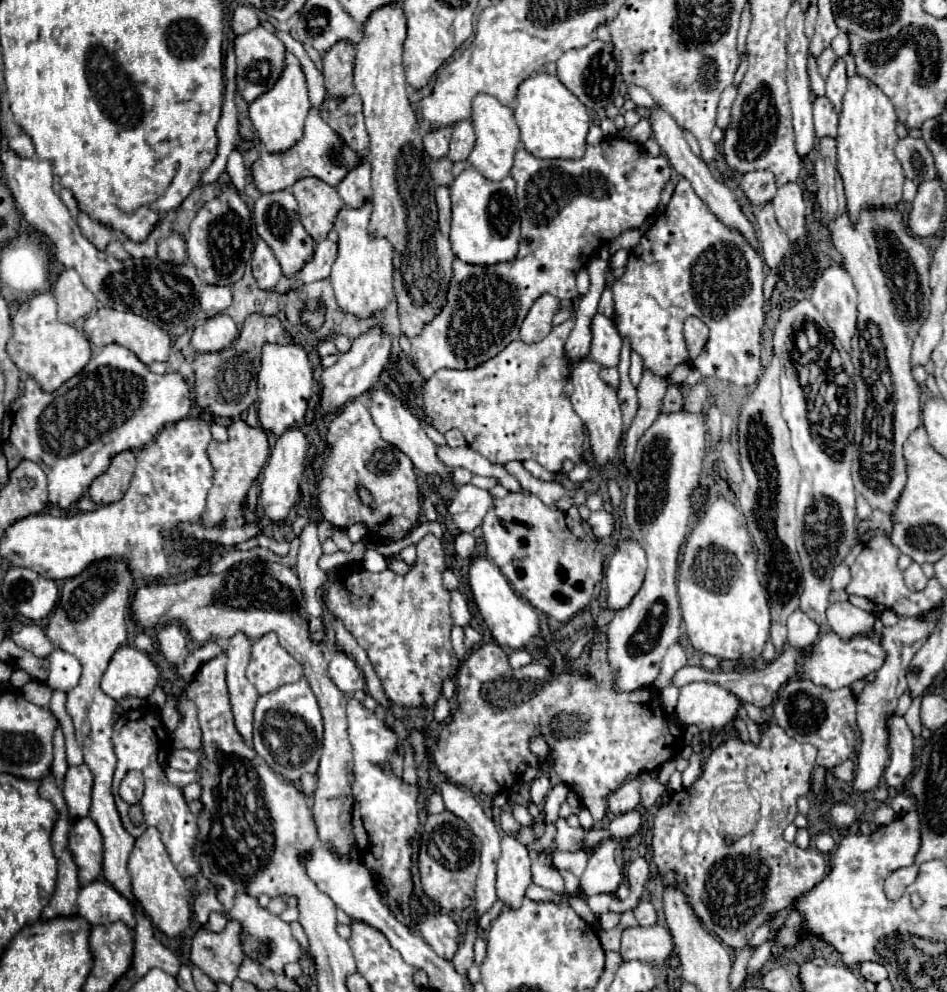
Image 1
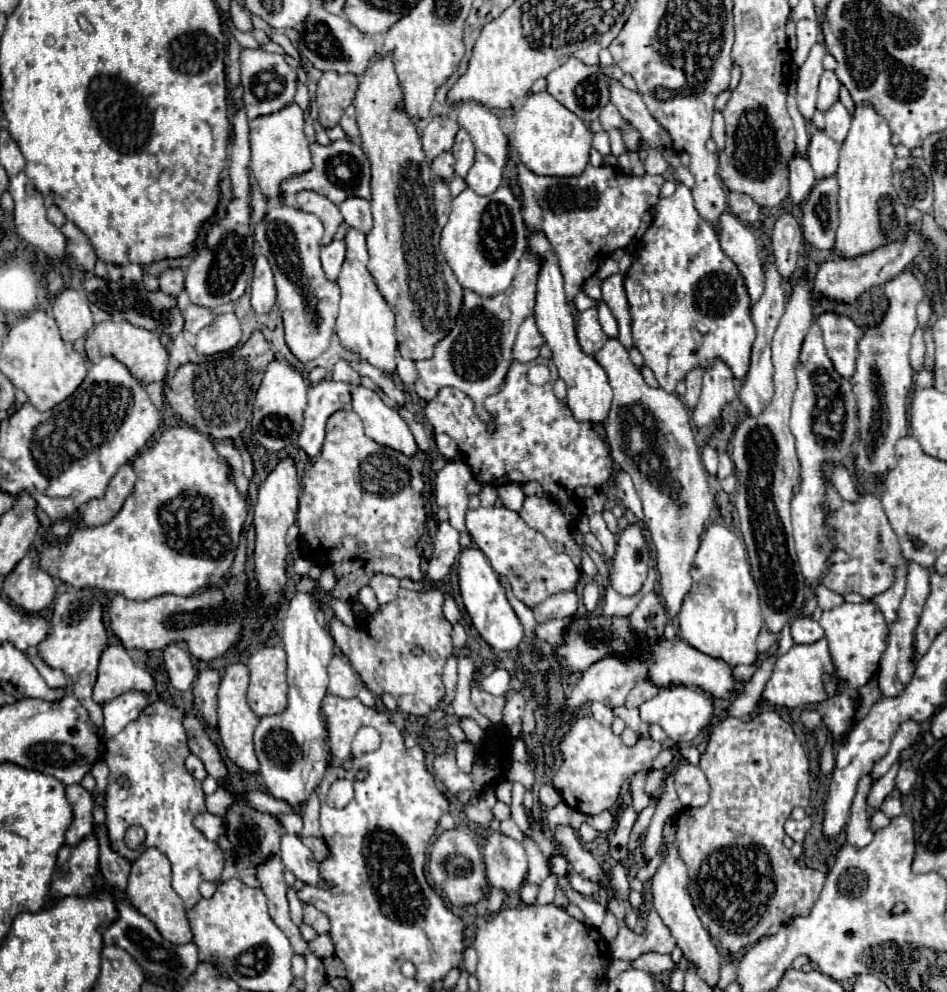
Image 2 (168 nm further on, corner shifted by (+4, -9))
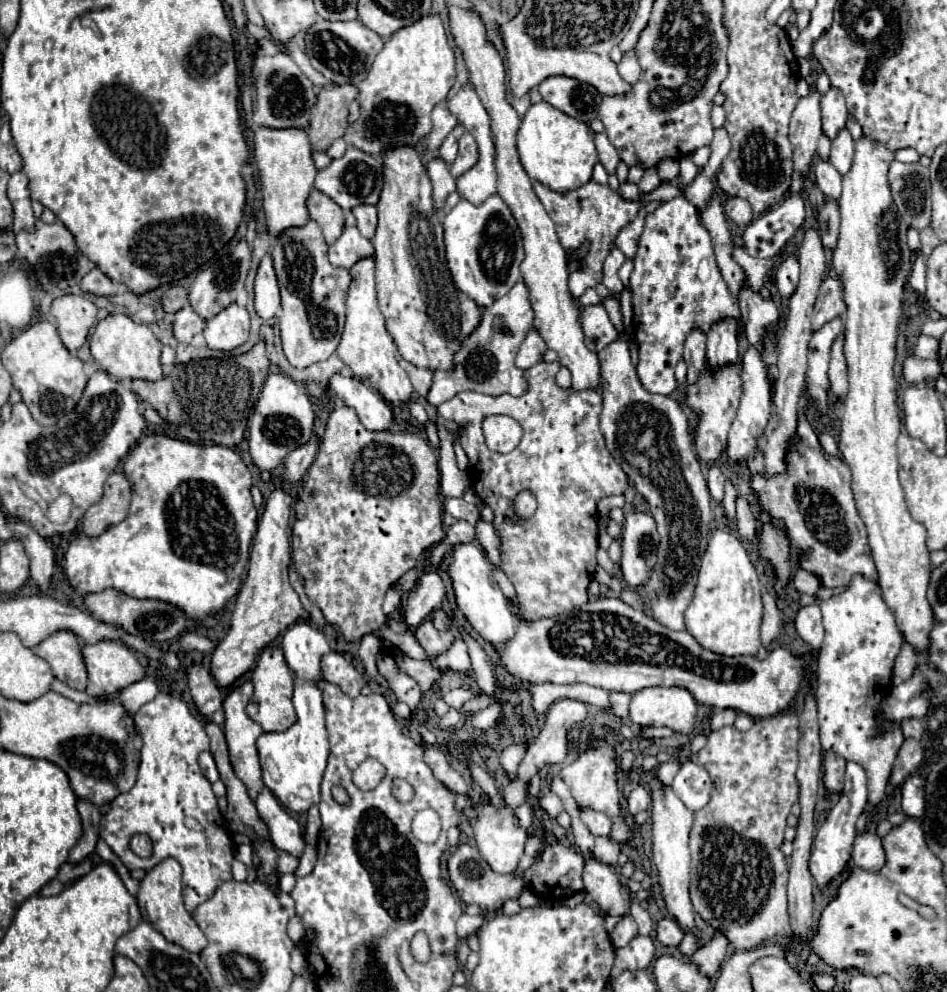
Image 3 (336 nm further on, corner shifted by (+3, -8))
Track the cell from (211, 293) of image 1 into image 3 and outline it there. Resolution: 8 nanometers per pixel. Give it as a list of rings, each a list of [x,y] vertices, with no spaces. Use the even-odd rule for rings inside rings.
[[[184,306],[182,310],[178,310],[172,318],[172,328],[174,328],[174,336],[188,344],[192,340],[194,334],[200,334],[204,330],[204,318],[196,316],[196,312],[192,312],[190,306]]]

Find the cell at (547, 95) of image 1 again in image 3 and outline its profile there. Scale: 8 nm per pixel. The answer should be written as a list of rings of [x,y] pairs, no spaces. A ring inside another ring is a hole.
[[[544,100],[532,104],[522,118],[518,130],[518,152],[526,174],[556,192],[568,192],[584,186],[592,176],[594,164],[598,162],[592,130],[584,122],[552,108],[552,104]]]

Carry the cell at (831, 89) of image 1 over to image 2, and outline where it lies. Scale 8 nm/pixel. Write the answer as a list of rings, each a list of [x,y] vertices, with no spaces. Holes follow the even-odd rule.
[[[837,101],[827,113],[825,113],[827,125],[825,125],[825,133],[837,143],[841,145],[849,133],[849,125],[851,125],[851,117],[847,113],[847,109],[843,107],[841,101]]]

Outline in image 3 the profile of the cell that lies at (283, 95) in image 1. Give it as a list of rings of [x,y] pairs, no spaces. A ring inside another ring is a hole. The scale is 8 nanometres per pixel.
[[[256,128],[254,162],[260,172],[268,230],[272,230],[272,234],[280,234],[290,226],[304,226],[308,222],[306,198],[316,176],[308,134],[302,128]]]

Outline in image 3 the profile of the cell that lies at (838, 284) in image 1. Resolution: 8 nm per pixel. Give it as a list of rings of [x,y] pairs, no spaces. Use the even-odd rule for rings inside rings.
[[[840,334],[832,344],[830,370],[828,370],[832,392],[838,396],[838,400],[842,400],[842,396],[846,396],[848,392],[848,370],[846,370],[846,358],[842,348],[844,348],[844,334]]]

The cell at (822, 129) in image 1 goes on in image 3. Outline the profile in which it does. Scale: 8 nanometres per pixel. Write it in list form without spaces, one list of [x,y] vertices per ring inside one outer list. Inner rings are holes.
[[[814,160],[814,174],[816,174],[816,186],[824,192],[824,196],[838,200],[842,190],[842,178],[836,168],[832,168],[830,160]]]

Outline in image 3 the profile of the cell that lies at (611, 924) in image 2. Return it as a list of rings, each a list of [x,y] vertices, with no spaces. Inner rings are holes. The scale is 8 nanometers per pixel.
[[[586,858],[584,862],[584,890],[600,906],[606,916],[624,916],[626,900],[622,896],[622,884],[612,866],[602,864],[596,858]]]

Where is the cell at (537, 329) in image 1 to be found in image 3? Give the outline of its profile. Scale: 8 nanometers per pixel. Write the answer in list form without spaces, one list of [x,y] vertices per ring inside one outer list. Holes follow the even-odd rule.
[[[532,328],[528,334],[526,334],[526,340],[522,342],[520,350],[518,350],[518,356],[516,356],[516,366],[526,370],[538,362],[542,362],[542,356],[546,352],[546,344],[542,340],[542,336],[536,332],[536,328]]]

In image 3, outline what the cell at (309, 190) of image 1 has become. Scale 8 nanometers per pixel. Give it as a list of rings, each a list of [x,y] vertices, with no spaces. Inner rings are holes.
[[[312,190],[308,196],[308,212],[310,212],[310,218],[316,220],[324,230],[326,242],[334,244],[344,228],[344,216],[340,206],[334,200],[330,200],[326,194]]]

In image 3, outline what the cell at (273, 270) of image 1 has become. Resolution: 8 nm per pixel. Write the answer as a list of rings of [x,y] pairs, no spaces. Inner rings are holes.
[[[266,254],[258,266],[254,280],[254,308],[262,320],[270,320],[280,308],[280,294],[270,254]]]

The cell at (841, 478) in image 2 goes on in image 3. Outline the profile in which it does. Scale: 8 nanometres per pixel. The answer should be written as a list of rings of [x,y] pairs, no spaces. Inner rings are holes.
[[[824,432],[824,434],[820,434],[820,444],[822,444],[822,448],[824,448],[824,452],[828,454],[828,456],[840,456],[838,454],[838,444],[836,444],[836,440],[828,434],[828,432]]]

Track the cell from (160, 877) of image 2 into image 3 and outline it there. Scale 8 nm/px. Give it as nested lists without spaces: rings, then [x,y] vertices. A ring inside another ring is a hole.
[[[164,858],[160,864],[156,864],[154,868],[150,868],[146,872],[146,876],[140,880],[140,888],[136,894],[138,906],[144,908],[144,918],[160,932],[164,934],[166,940],[190,950],[190,952],[200,952],[208,942],[204,932],[198,928],[198,924],[194,922],[194,918],[186,912],[184,902],[182,902],[182,886],[180,886],[180,878],[182,878],[182,868],[174,858]]]

